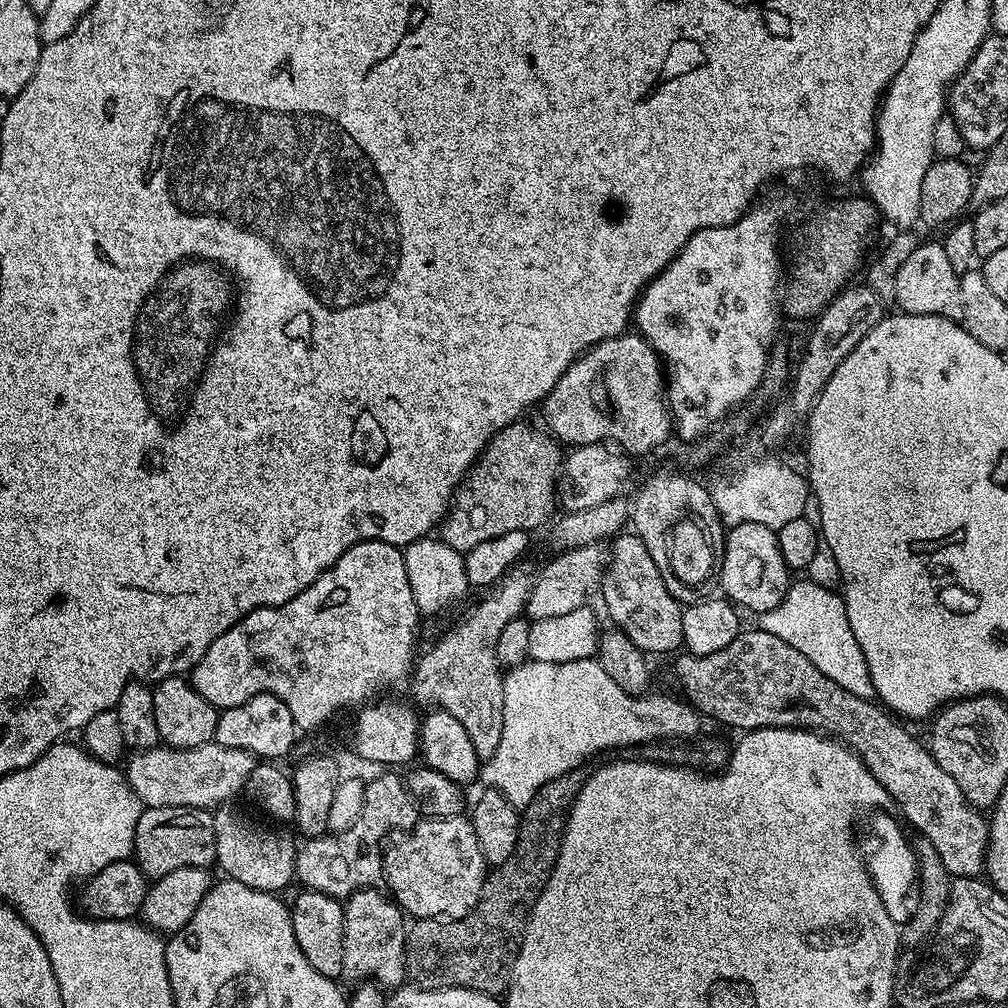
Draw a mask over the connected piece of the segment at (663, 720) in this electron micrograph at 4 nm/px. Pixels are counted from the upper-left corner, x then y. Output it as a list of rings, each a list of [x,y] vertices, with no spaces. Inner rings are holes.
[[[527,659],[523,664],[511,669],[504,676],[504,705],[502,706],[502,742],[498,742],[498,750],[494,750],[494,756],[489,760],[483,761],[480,765],[479,783],[484,788],[494,788],[508,799],[510,806],[514,806],[518,810],[523,810],[530,802],[530,798],[534,798],[534,794],[538,794],[538,790],[546,782],[550,782],[554,778],[558,778],[562,774],[566,774],[570,770],[581,767],[591,756],[596,756],[599,752],[604,752],[607,748],[619,750],[629,744],[650,744],[658,740],[666,738],[678,738],[679,740],[687,740],[689,736],[701,735],[700,720],[701,713],[697,712],[691,704],[683,699],[675,700],[672,696],[652,696],[653,694],[645,694],[642,696],[631,696],[626,694],[626,690],[622,690],[622,686],[618,686],[618,682],[614,682],[614,678],[610,678],[610,674],[606,674],[606,670],[602,670],[599,659],[575,660],[574,662],[538,662],[534,659]]]

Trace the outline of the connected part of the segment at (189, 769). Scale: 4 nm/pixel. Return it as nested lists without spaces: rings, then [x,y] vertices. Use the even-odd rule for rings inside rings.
[[[218,743],[193,748],[157,746],[145,752],[133,751],[128,760],[128,784],[138,794],[145,808],[202,808],[215,809],[231,796],[240,796],[248,776],[258,764],[257,757],[241,748],[227,748]]]

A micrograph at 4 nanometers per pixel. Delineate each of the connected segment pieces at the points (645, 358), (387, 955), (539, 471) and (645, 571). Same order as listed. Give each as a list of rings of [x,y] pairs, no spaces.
[[[621,334],[618,336],[611,336],[602,342],[595,344],[593,348],[588,348],[585,352],[581,352],[580,357],[572,363],[567,370],[562,374],[562,378],[558,378],[558,382],[550,389],[547,396],[542,401],[542,409],[544,408],[544,420],[547,431],[561,445],[564,446],[593,446],[592,444],[600,444],[603,440],[609,440],[609,445],[619,446],[625,453],[633,454],[632,452],[652,452],[659,444],[664,444],[668,440],[668,435],[671,437],[674,432],[674,421],[669,405],[666,403],[666,372],[662,367],[662,361],[649,340],[645,340],[639,334]]]
[[[379,887],[359,888],[343,901],[344,945],[342,946],[343,979],[351,982],[375,982],[385,990],[395,990],[405,983],[404,941],[406,923],[401,905],[385,897]]]
[[[514,420],[494,434],[456,488],[442,521],[442,539],[454,550],[469,552],[478,542],[510,534],[510,530],[531,533],[532,528],[553,519],[552,511],[558,508],[556,482],[560,479],[562,448],[543,427],[535,428],[526,421]]]
[[[620,534],[611,541],[612,552],[610,548],[610,559],[607,561],[602,577],[602,592],[604,588],[604,608],[608,611],[608,616],[613,620],[615,627],[634,642],[645,654],[652,652],[672,652],[683,645],[682,638],[682,614],[684,608],[680,601],[676,600],[670,590],[666,590],[666,582],[662,582],[662,574],[658,574],[658,566],[654,566],[654,558],[650,558],[650,550],[641,542],[639,536],[629,534],[624,536]]]

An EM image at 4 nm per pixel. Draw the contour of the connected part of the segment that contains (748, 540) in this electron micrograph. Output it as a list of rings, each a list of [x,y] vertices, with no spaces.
[[[742,522],[727,529],[718,588],[731,603],[741,609],[749,608],[753,614],[774,610],[774,606],[778,606],[778,602],[786,598],[790,587],[788,576],[790,569],[782,558],[782,550],[773,529],[758,526],[758,522]]]

